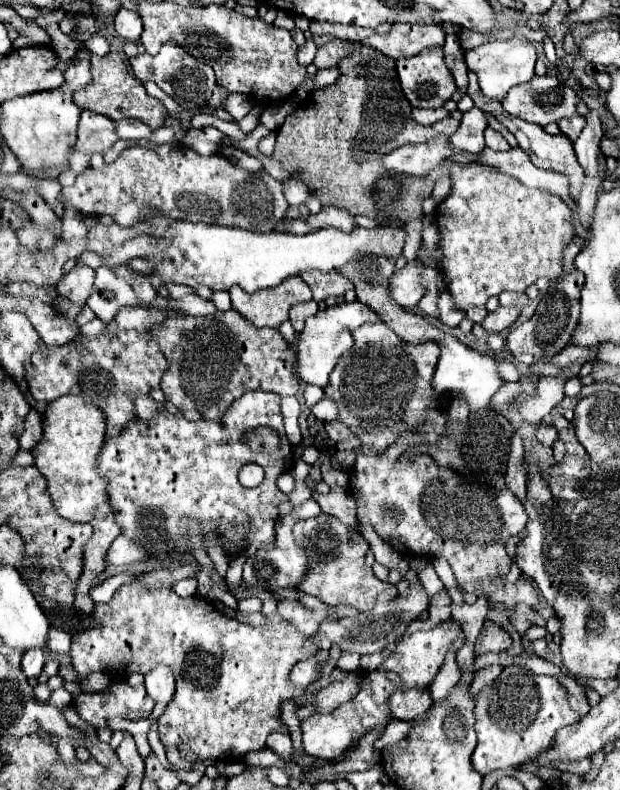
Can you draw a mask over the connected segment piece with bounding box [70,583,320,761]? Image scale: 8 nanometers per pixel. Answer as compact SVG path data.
M130 583L122 585L116 591L114 599L102 609L100 605L96 605L92 615L94 619L98 619L98 627L78 633L72 639L70 655L74 669L80 675L90 675L94 671L118 675L118 671L146 673L158 663L170 665L176 675L176 693L166 711L158 717L160 739L164 745L178 745L180 741L184 741L202 761L242 761L246 753L266 749L266 737L270 733L288 733L288 727L282 721L282 703L292 701L298 707L316 703L316 691L306 695L306 687L290 681L290 669L294 667L294 663L308 659L320 650L314 640L316 633L302 635L278 613L266 615L262 625L250 627L232 617L226 617L220 609L216 609L202 597L182 599L166 587L156 589L142 583Z

